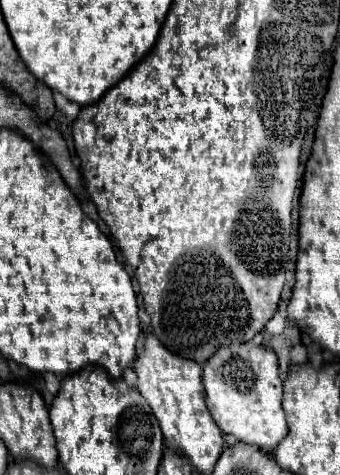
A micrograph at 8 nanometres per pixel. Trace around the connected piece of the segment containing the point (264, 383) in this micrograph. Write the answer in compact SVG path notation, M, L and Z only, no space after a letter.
M245 342L243 346L227 346L227 350L219 350L211 362L205 362L203 382L207 408L225 434L231 434L239 442L259 446L263 452L271 452L289 434L281 406L283 380L279 378L277 356L273 350L253 346L251 342Z

